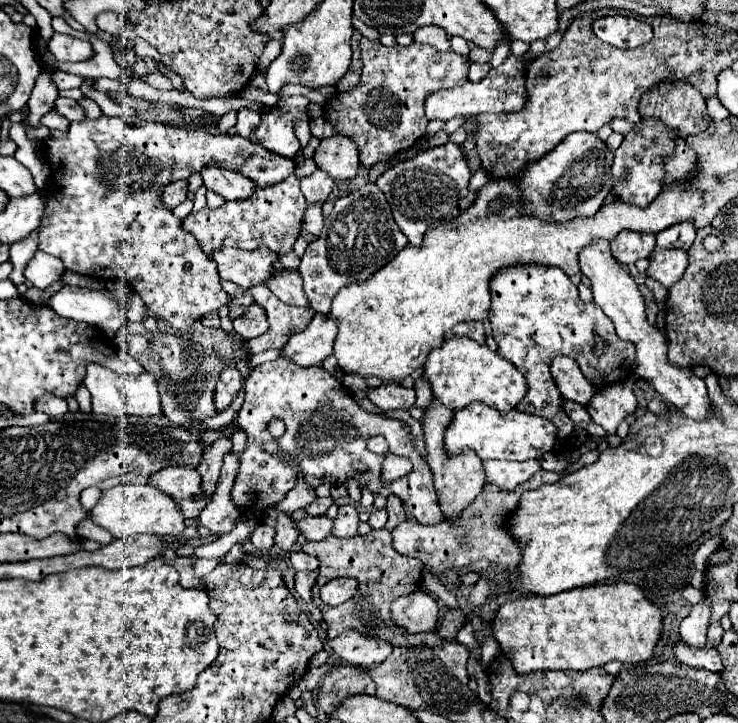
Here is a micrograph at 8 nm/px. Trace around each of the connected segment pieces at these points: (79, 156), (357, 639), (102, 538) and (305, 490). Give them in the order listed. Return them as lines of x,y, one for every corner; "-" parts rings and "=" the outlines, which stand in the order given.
101,115
99,119
83,119
81,123
71,123
69,129
63,133
63,131
51,131
51,135
45,139
45,149
47,149
47,161
51,165
51,179
53,179
53,185
57,183
61,187
61,193
55,197
55,193
47,193
47,209
45,209
45,215
47,217
47,225
41,227
41,233
39,233
39,249
43,249
45,253
51,253
51,255
57,255
63,265
75,273
83,273
83,275
97,275
97,279
103,279
103,281
109,281
109,279
121,279
121,281
129,281
135,291
141,295
141,299
145,301
147,309
151,311
151,315
155,317
161,317
165,319
167,323
171,323
173,329
189,329
193,323
197,323
203,315
211,313
211,311
217,311
221,309
223,305
227,305
229,301
229,295
223,291
221,287
221,277
217,275
217,265
213,263
213,259
205,257
205,253
201,251
197,239
193,239
193,235
181,231
181,219
177,219
171,211
167,211
165,207
159,207
161,205
161,195
163,195
163,187
177,181
177,179
189,179
191,175
195,173
201,173
203,167
209,167
209,165
217,165
217,167
227,167
227,169
235,169
239,173
243,173
245,177
253,179
259,187
271,187
273,183
281,183
281,179
289,177
289,175
295,175
295,169
297,169
297,163
293,159
285,159
277,153
271,153
271,151
265,151
265,147
257,145
257,143
251,143
249,139
243,139
239,135
211,135
211,133
203,133
203,131
187,131
187,129
181,129
181,127
169,127
169,125
163,125
163,123
149,123
149,121
141,121
137,117
107,117
107,115
=
345,631
335,639
329,639
327,643
345,663
365,669
377,667
377,663
387,657
387,651
391,651
389,643
375,637
365,637
357,631
=
89,515
79,523
76,535
84,539
97,541
103,546
108,545
113,541
112,535
102,527
95,525
93,521
91,521
=
297,481
295,489
289,491
289,495
285,497
285,503
277,503
275,507
281,509
281,511
287,511
287,513
293,513
293,511
299,511
299,509
305,509
311,501
317,499
317,493
313,487
305,485
303,481

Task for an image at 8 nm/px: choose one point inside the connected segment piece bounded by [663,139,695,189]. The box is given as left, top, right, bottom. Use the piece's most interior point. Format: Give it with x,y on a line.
682,162

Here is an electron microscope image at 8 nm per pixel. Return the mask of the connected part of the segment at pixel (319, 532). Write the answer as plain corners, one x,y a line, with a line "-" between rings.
327,515
305,517
303,521
297,521
297,527
309,541
321,541
333,533
333,519
329,519

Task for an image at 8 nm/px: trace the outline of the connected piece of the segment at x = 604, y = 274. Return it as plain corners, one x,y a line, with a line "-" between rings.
597,241
589,247
583,247
579,253
579,265
581,273
589,277
591,291
595,303
605,311
605,315
615,323
615,331
621,339
629,339
637,347
637,375
645,381
649,381
659,395
663,395
677,411
685,413
687,417
695,421
705,421
709,417
709,397
705,381
691,373
691,369
673,367
667,363
667,339
663,333
657,331
657,327
647,323
647,305
645,297
639,291
639,285
635,279
611,257
609,243

